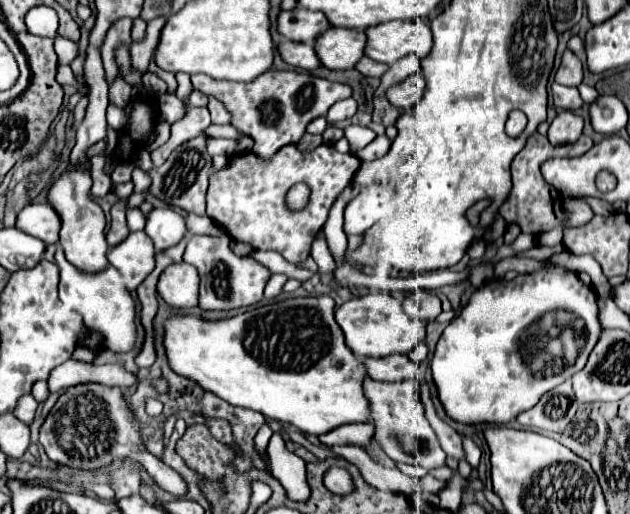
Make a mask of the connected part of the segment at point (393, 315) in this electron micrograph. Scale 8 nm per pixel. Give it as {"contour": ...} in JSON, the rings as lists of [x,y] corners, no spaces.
{"contour":[[[365,294],[341,304],[335,310],[335,320],[345,334],[347,346],[359,358],[385,358],[391,354],[409,354],[419,342],[425,340],[425,326],[411,318],[399,300],[389,294]]]}

